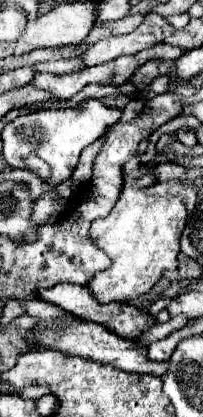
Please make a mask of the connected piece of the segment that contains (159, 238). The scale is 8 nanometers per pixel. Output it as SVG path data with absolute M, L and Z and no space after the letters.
M125 180L125 188L113 210L91 224L89 238L113 262L107 270L97 272L87 284L95 300L103 304L135 300L147 294L167 268L177 268L179 238L187 222L187 210L181 198L145 196L143 188L133 188L133 182L135 180Z

